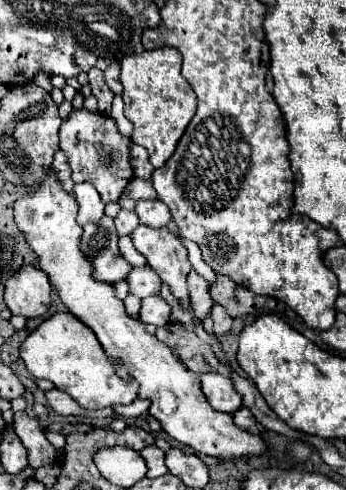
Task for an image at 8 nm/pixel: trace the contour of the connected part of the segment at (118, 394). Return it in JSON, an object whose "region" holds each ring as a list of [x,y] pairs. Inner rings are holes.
{"region":[[[68,311],[54,313],[42,321],[22,343],[20,357],[34,377],[52,381],[56,389],[68,393],[84,409],[128,405],[138,397],[136,381],[122,381],[118,377],[114,363],[104,355],[96,335]]]}

